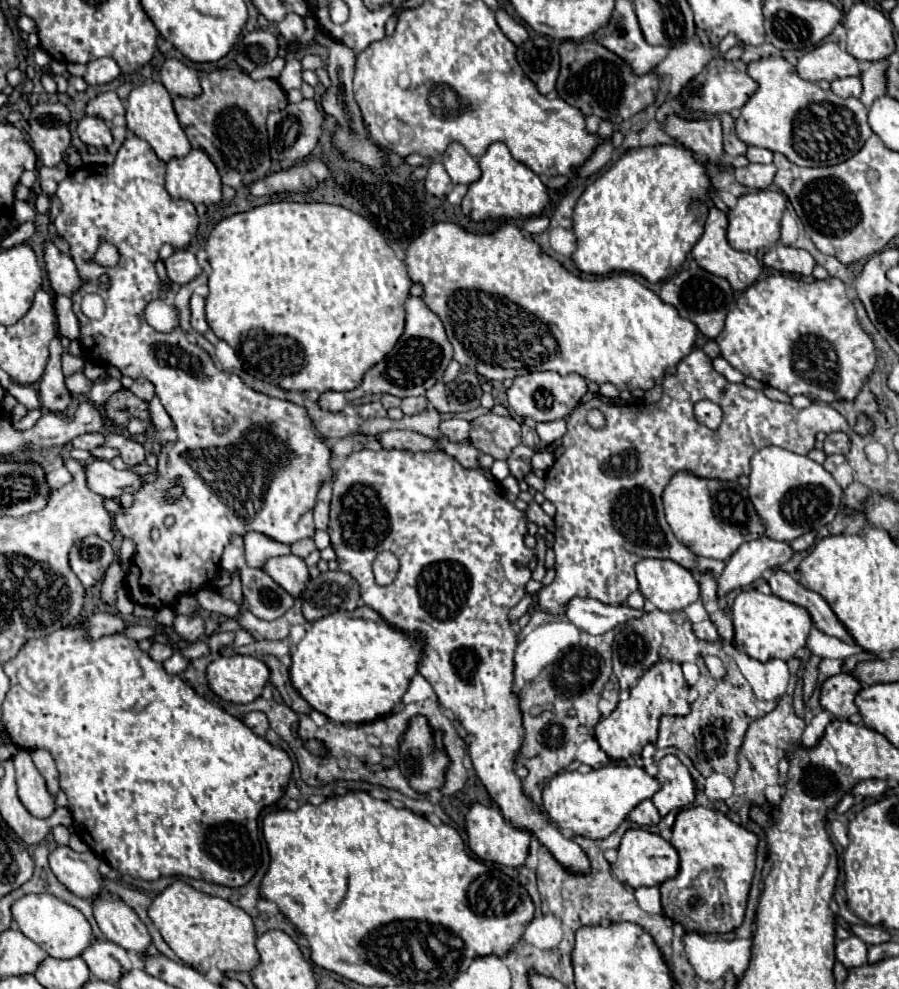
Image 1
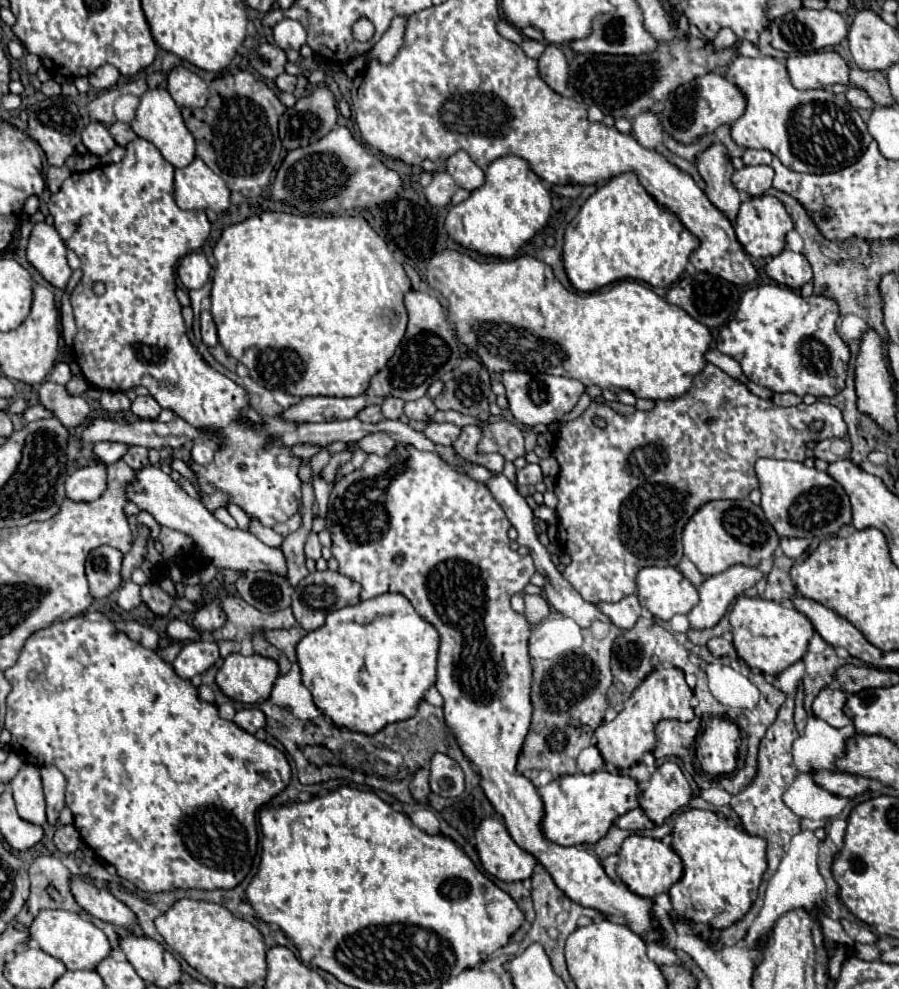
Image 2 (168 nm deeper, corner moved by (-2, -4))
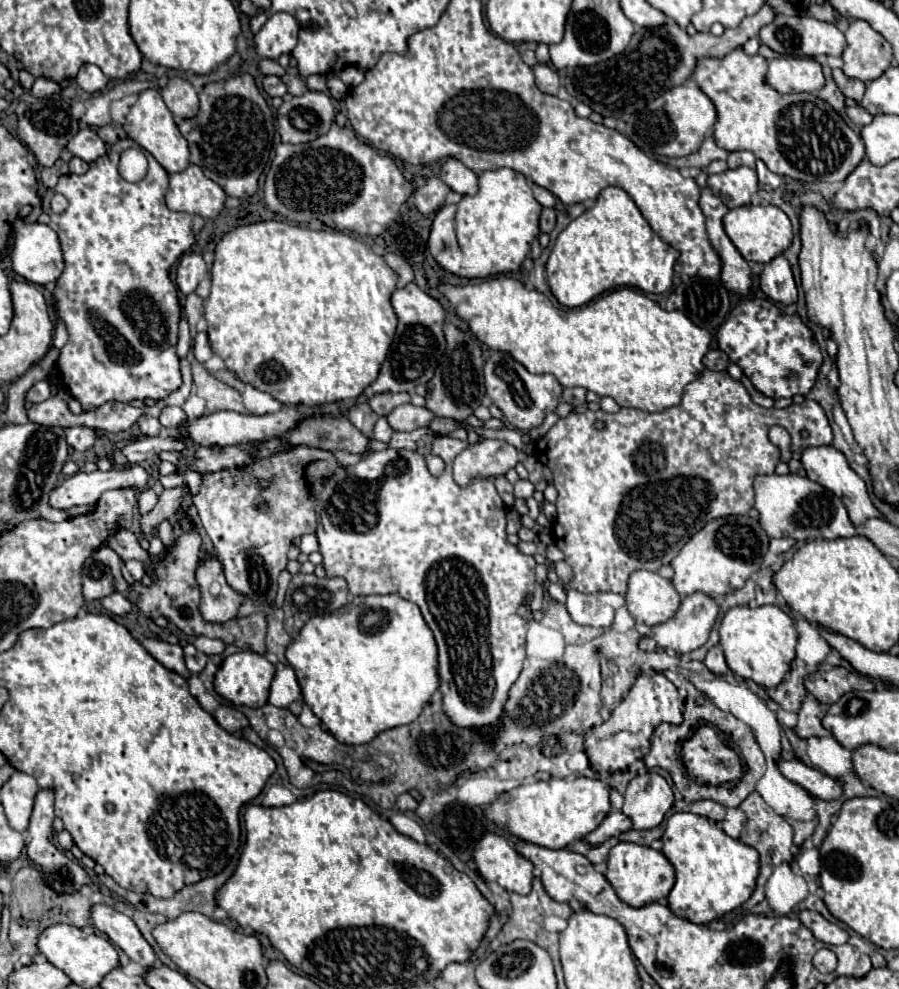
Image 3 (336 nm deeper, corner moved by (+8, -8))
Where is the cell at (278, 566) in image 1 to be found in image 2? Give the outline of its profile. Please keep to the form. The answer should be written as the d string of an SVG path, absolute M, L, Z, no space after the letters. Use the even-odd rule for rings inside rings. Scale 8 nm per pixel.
M144 466L136 472L136 480L130 482L126 488L126 498L134 502L140 510L150 512L160 526L168 526L174 530L180 530L184 534L190 534L194 542L200 546L202 554L216 566L216 568L234 568L234 570L244 570L244 572L276 572L278 576L288 576L286 568L286 558L282 550L270 548L264 542L260 542L254 534L244 532L240 528L230 530L222 522L218 522L200 500L188 496L162 468L158 466Z

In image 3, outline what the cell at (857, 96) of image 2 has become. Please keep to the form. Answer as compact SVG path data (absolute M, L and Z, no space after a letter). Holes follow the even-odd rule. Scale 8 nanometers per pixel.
M854 106L854 108L846 108L846 114L848 114L848 118L854 122L854 124L858 124L858 126L866 126L866 124L870 124L872 122L872 116L862 108L862 106Z

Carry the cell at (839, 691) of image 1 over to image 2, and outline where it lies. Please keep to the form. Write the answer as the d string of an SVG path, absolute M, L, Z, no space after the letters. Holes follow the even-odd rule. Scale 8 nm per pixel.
M824 688L818 698L812 704L814 716L828 722L834 728L842 728L852 724L852 720L844 714L844 704L846 704L846 694L840 688Z

